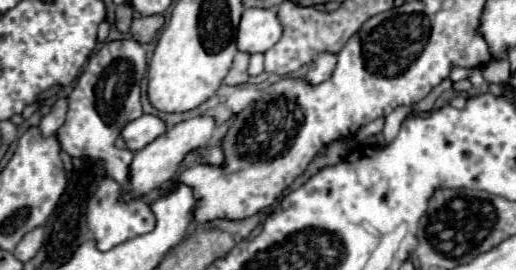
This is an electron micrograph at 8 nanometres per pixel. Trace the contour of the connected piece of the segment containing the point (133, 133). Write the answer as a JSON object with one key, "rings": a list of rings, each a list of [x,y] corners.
{"rings":[[[145,114],[133,122],[129,122],[123,130],[121,136],[127,142],[127,148],[131,152],[137,152],[141,148],[145,148],[145,144],[151,144],[157,136],[161,136],[161,132],[165,132],[165,122],[159,116],[153,114]]]}

